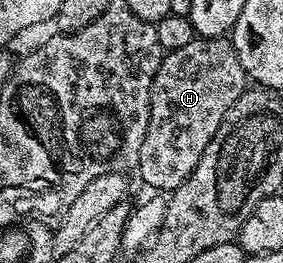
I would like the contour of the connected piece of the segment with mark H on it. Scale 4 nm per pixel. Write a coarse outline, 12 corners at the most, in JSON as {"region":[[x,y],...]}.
{"region":[[231,40],[164,54],[138,174],[194,171],[250,78]]}

